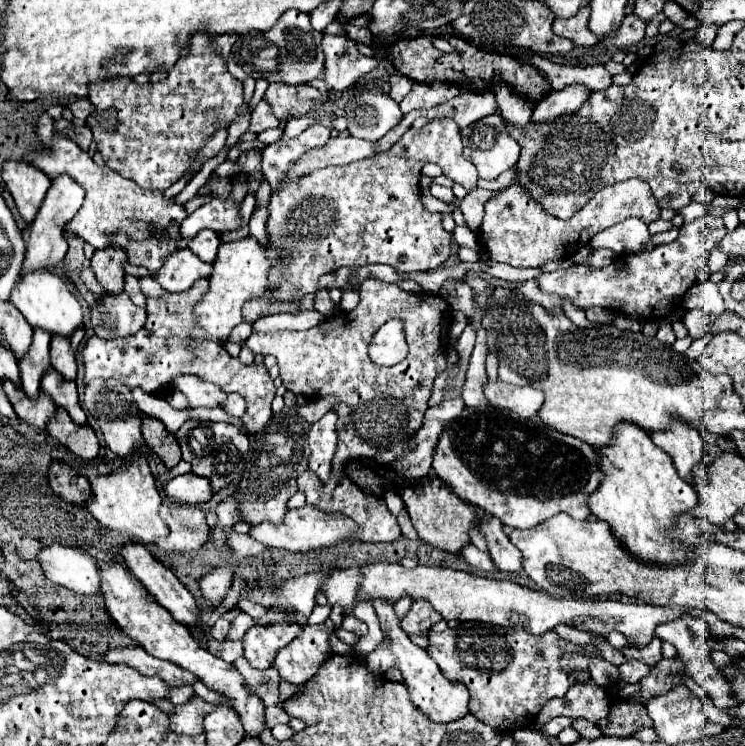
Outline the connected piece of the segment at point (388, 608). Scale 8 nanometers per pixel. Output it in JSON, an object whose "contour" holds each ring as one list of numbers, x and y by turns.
{"contour":[[373,601,373,607,375,607,375,613,381,621,381,629,383,629,383,643,367,655,367,669,373,673,373,675,384,676,388,667,397,667,401,673,403,673,403,683,405,687,409,689,409,697,413,701,413,705,419,705,419,709,433,721,439,721,439,723,449,723,449,721,457,721,457,719,463,719,469,709,467,709,467,703,469,703,469,691,463,683,453,683,449,681,439,665,429,657,429,653,417,645,411,643,411,639,403,633,401,629,401,619,395,615,393,611,393,605,389,601]]}

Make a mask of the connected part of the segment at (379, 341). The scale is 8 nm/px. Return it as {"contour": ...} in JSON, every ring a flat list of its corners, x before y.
{"contour":[[399,319,387,321,375,335,369,345,369,357,377,365,397,365,409,353,405,339,405,325]]}

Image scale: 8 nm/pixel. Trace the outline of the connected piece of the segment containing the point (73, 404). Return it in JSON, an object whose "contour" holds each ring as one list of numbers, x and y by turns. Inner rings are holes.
{"contour":[[53,367,47,369,49,373,43,375,41,379,41,391,45,391,57,407,63,407,67,409,67,413,71,415,73,421,77,423,87,423,87,417,79,405,79,399,77,399,77,387,75,387,75,381,67,381,61,377,61,373,57,373]]}

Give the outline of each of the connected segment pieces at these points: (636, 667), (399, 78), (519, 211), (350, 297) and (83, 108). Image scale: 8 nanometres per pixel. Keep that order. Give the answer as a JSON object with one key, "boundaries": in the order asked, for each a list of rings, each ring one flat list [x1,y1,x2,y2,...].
{"boundaries":[[[631,659,627,663,623,663,619,667,619,677,621,681,625,683,639,683,643,677,647,677,651,671,649,665,645,665,643,661,637,661,637,659]],[[395,73,389,77,389,85,391,85,391,91,389,91,389,97,397,103,403,101,403,97,411,91,413,87,413,81,409,81,409,77,401,75,401,73]],[[629,179,601,189,579,213,571,219,555,219,545,213,533,197,517,183,503,191,497,191,485,207,485,217,479,229,483,249,491,253,491,259,509,263,511,267,543,267,551,259,573,257,585,247,599,231,613,227,629,217,639,217,645,223,659,219,659,205,653,199,649,185,641,179]],[[343,291,343,299,341,299,341,309,343,311,351,311,355,309,359,303,359,293,357,291]],[[88,98,77,99,71,104,69,105,69,109,72,111,74,118,79,119,82,123,86,123,87,118,94,110,94,105]]]}

